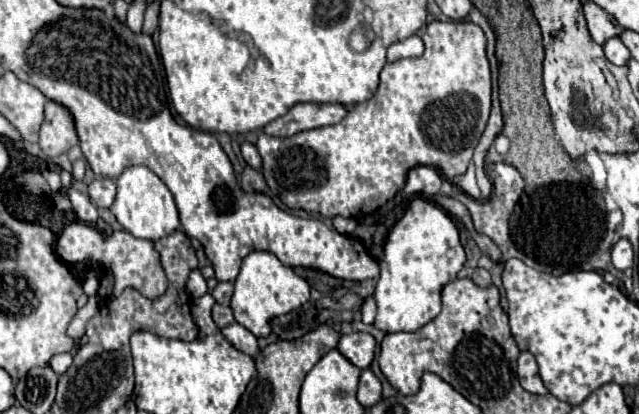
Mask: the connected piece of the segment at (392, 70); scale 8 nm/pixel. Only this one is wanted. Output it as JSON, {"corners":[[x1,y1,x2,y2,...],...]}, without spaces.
{"corners":[[433,20,427,24,427,30,423,32,421,36,423,44,425,44,425,52,423,56,419,58,403,58,403,60,397,60,397,62,391,62,391,64,385,64,383,70,381,70,381,80,379,80,379,86,377,86,377,92,365,100,365,102,359,102,355,104,349,114,339,122,339,124,333,124,333,126,325,126,325,128,315,128,315,130,305,130,305,132,299,132,299,134,293,134,293,136,287,136,287,138,279,138,279,136,269,136,265,132,259,134,259,140,257,140,257,150,263,158,263,176,265,176,265,182,271,190,271,194,277,194,277,198,293,208,293,210,305,210,305,212,315,212,315,214,323,214,327,218,333,218,333,216,351,216,351,218,359,218,361,214,369,214,373,212,375,208,387,204,399,188,403,188,405,184,405,178,407,178,407,172,415,166,433,166,437,168,447,180,451,180,453,176,459,176,467,170,467,164,473,156,473,148,477,146,477,140,479,136,483,134,483,128,487,124,487,118,489,118,489,110,491,110,491,68,489,68,489,60,487,60,487,38,483,34,483,30,473,24,473,22,441,22,441,20]]}

